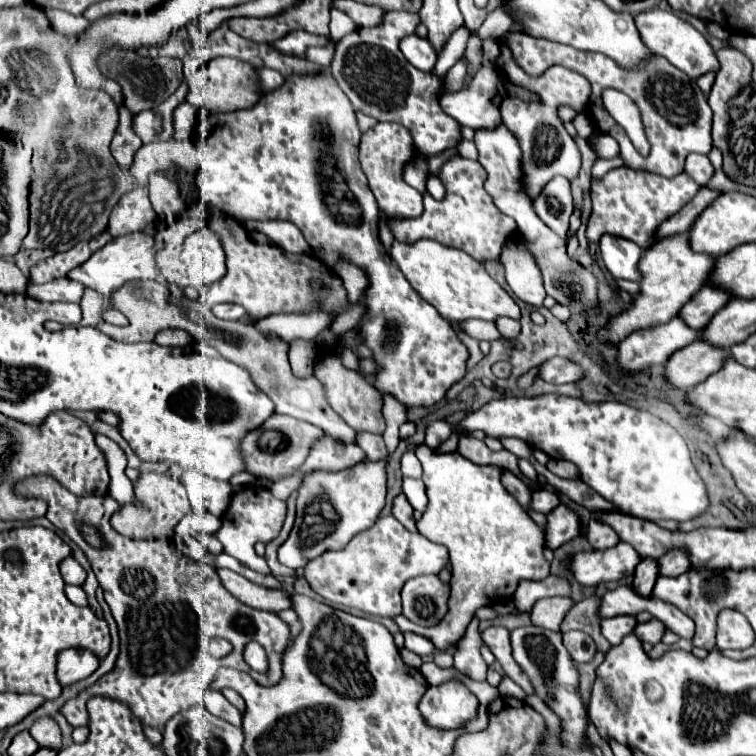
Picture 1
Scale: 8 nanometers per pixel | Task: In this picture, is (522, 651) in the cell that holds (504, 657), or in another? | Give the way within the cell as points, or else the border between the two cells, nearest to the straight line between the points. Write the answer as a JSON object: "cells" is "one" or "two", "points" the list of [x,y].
{"cells":"two","points":[[510,632],[513,657],[519,664],[519,667],[530,677],[531,683],[535,688],[535,694]]}

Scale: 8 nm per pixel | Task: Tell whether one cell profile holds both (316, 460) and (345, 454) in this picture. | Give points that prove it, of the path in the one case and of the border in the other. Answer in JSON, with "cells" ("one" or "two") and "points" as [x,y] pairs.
{"cells":"one","points":[[323,454],[340,460]]}

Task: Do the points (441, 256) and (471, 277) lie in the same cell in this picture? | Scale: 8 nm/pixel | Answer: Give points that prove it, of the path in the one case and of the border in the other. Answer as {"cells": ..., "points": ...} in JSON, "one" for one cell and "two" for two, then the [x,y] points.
{"cells":"one","points":[[468,276]]}

